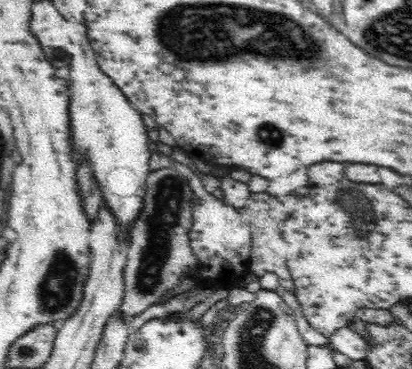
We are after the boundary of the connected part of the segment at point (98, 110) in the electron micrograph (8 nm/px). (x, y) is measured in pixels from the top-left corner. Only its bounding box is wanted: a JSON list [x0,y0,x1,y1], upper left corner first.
[67,33,153,231]

